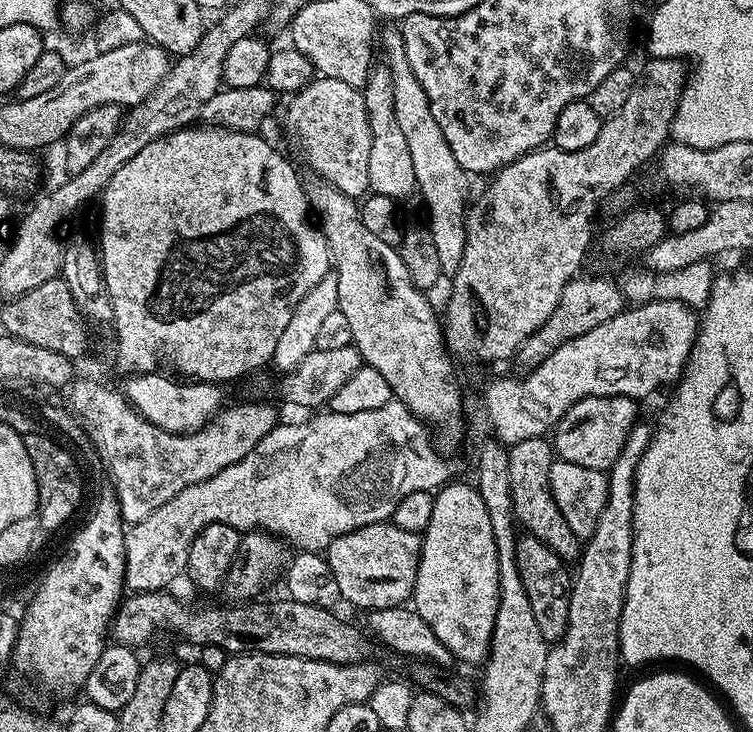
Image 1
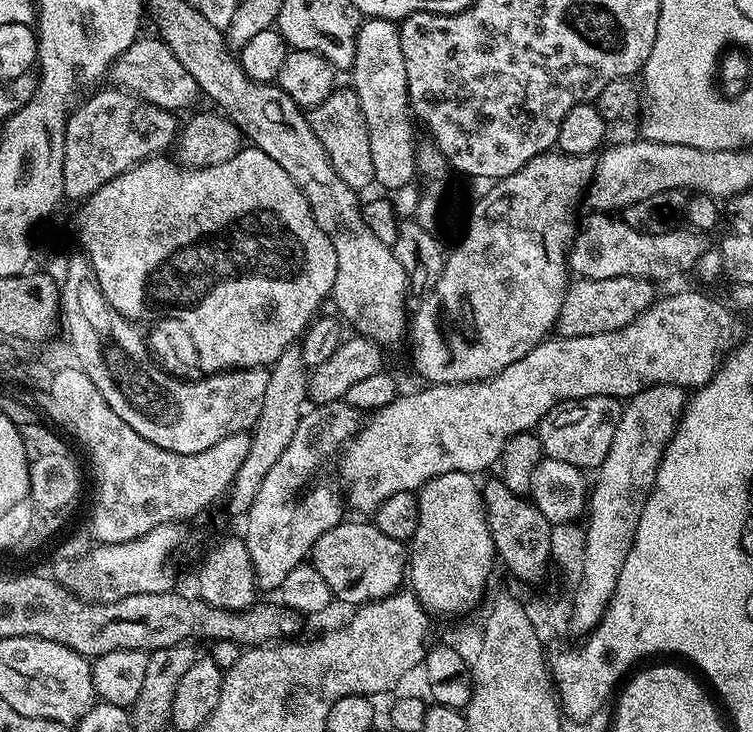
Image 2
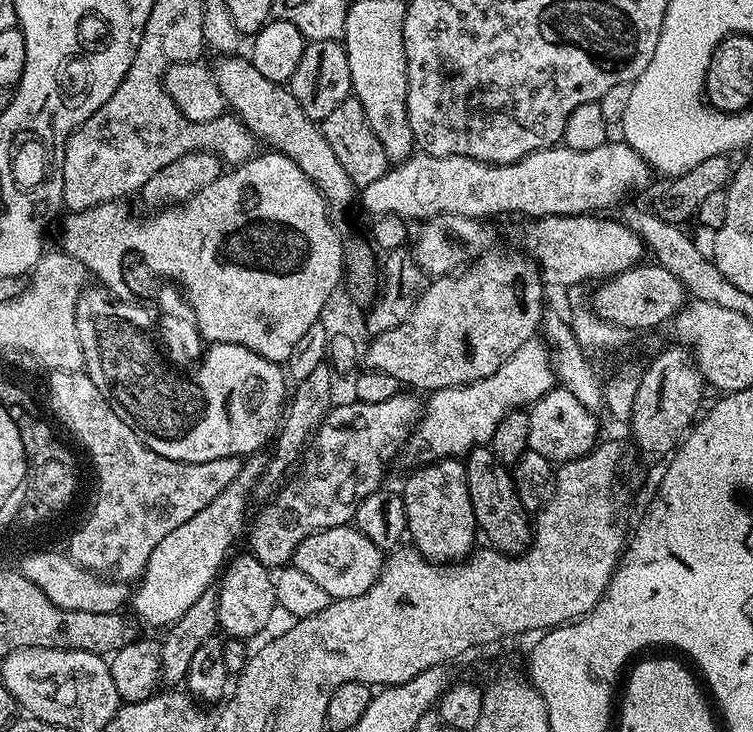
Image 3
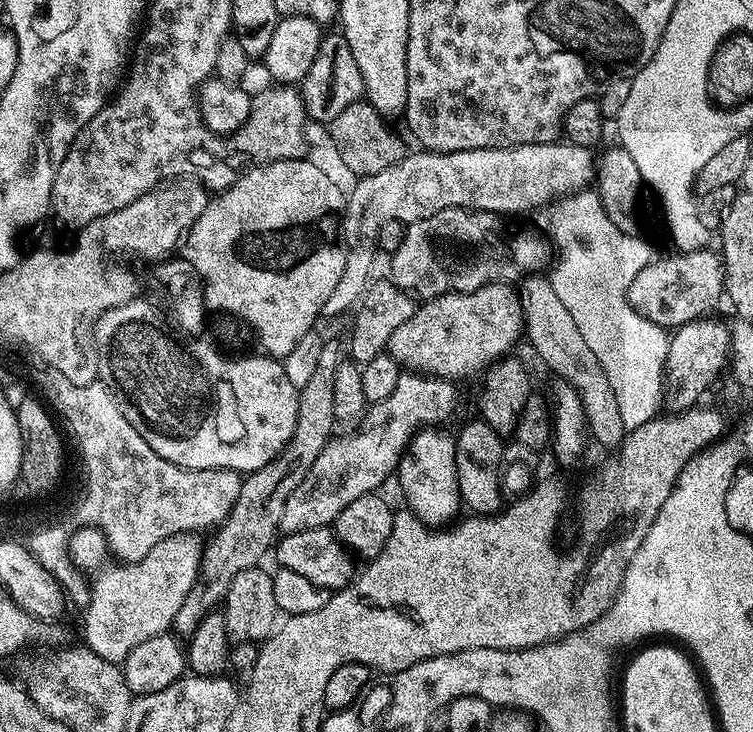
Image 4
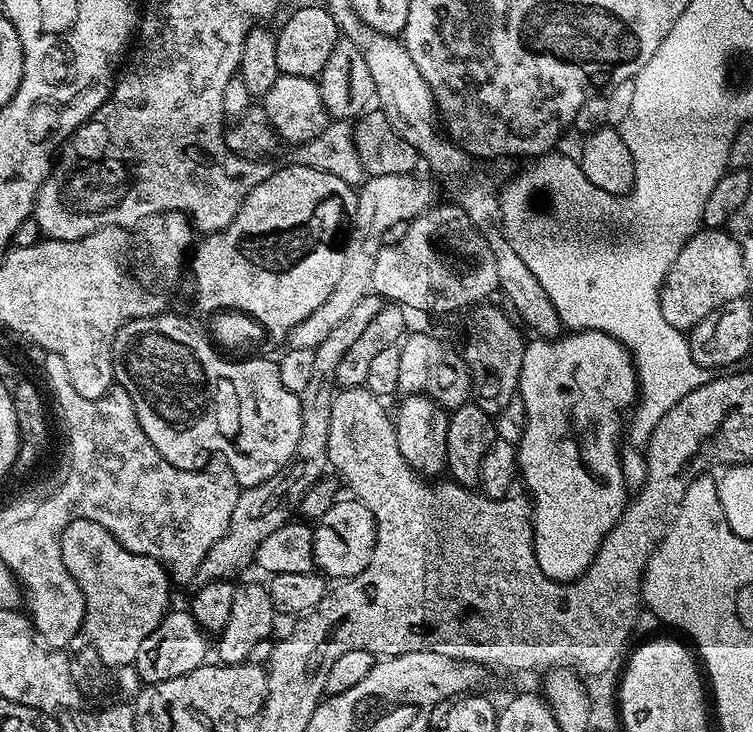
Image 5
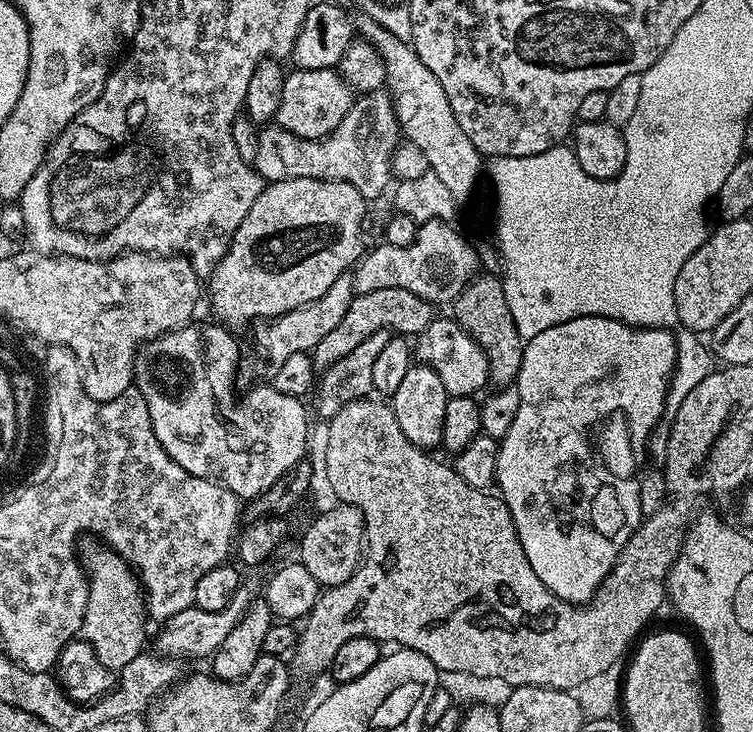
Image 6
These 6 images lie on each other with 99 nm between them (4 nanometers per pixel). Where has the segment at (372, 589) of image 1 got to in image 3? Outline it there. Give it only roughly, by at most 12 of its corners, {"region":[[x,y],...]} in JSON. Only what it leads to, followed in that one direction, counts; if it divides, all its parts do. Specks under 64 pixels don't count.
{"region":[[356,527],[310,534],[290,564],[333,600],[358,598],[385,549]]}

